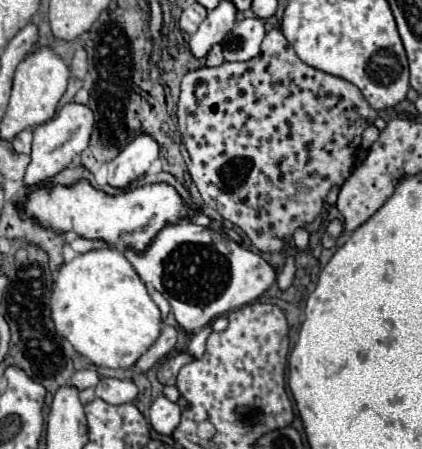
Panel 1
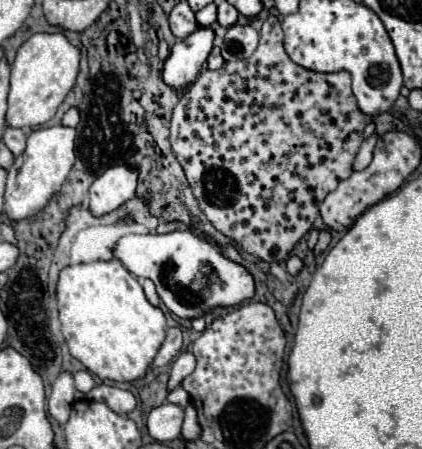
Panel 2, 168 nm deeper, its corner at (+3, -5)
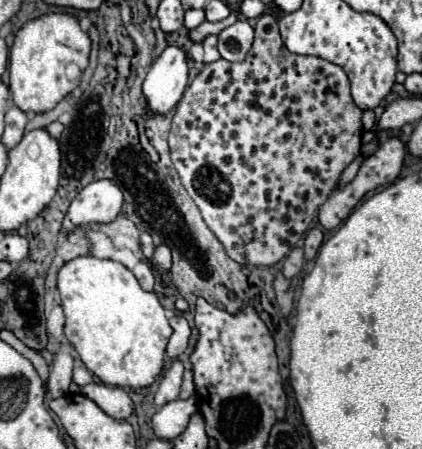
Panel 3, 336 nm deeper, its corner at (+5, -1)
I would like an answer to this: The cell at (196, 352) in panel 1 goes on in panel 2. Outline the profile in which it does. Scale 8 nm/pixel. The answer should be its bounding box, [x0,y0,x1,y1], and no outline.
[168,352,196,388]

